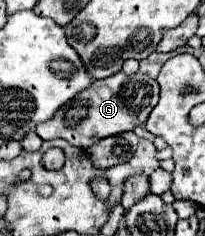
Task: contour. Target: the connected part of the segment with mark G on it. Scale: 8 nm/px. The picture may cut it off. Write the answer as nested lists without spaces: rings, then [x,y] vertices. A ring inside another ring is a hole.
[[[118,72],[104,80],[94,80],[90,88],[74,96],[70,104],[64,104],[64,108],[60,108],[52,120],[38,124],[36,134],[42,140],[64,138],[72,146],[88,148],[90,138],[106,138],[106,136],[122,134],[134,130],[138,124],[144,124],[152,108],[158,104],[158,90],[160,90],[158,82],[142,72],[136,72],[132,76]]]

